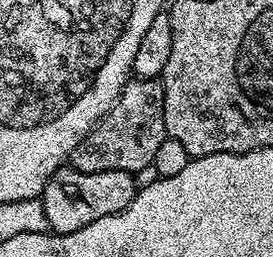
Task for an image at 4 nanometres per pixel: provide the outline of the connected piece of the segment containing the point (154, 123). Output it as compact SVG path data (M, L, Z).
M136 77L124 84L114 107L96 124L92 134L78 147L74 147L70 158L71 168L79 173L94 171L126 171L133 175L151 166L158 147L166 140L166 123L164 122L164 83L154 77Z

